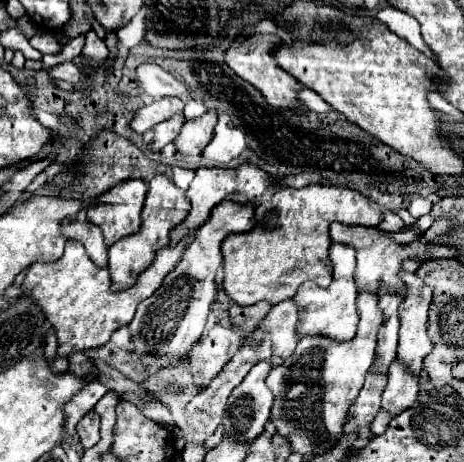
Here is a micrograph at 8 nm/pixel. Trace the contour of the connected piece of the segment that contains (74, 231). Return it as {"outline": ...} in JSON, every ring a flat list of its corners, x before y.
{"outline":[[73,220,73,222,63,224,61,232,63,232,63,236,67,240,79,240,79,242,83,242,89,258,97,266,107,266,107,246,103,242,103,232,101,232,101,228,97,224]]}

